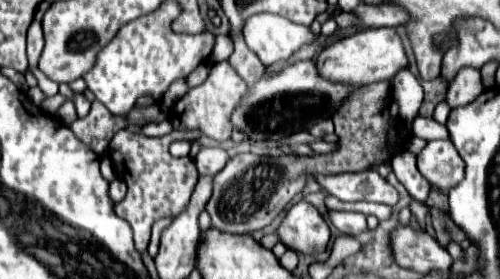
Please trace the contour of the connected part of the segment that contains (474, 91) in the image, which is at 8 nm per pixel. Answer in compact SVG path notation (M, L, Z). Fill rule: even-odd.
M466 67L466 69L458 71L456 79L448 85L446 103L450 109L464 107L464 105L472 103L482 91L484 89L482 89L482 81L480 81L480 71Z

